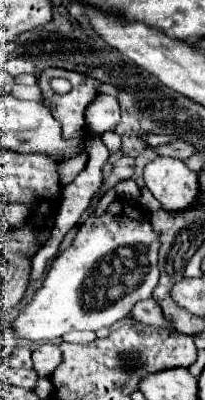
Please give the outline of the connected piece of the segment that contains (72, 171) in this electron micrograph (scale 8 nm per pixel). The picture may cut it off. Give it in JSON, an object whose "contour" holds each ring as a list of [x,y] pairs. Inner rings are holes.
{"contour":[[[75,157],[73,161],[65,161],[61,165],[57,165],[57,173],[59,173],[59,181],[61,181],[61,187],[69,185],[83,169],[87,157]]]}

